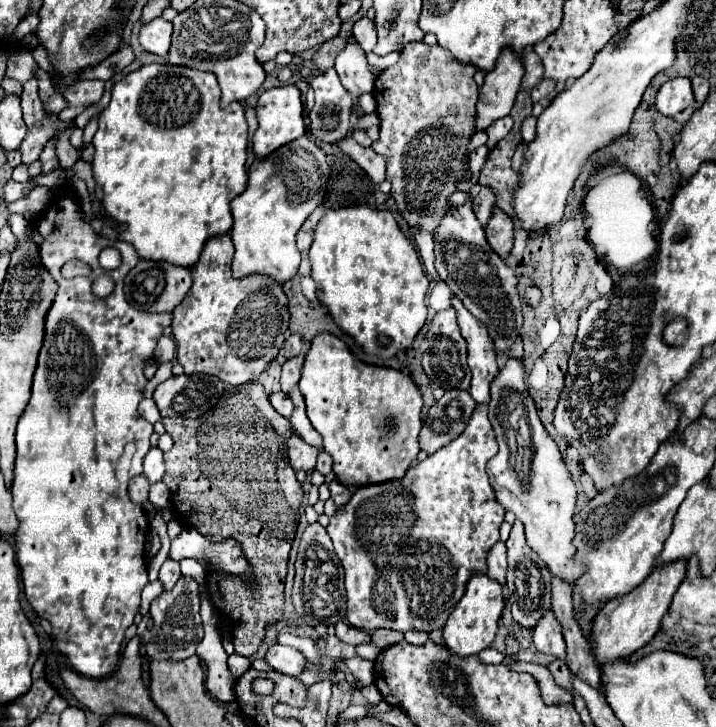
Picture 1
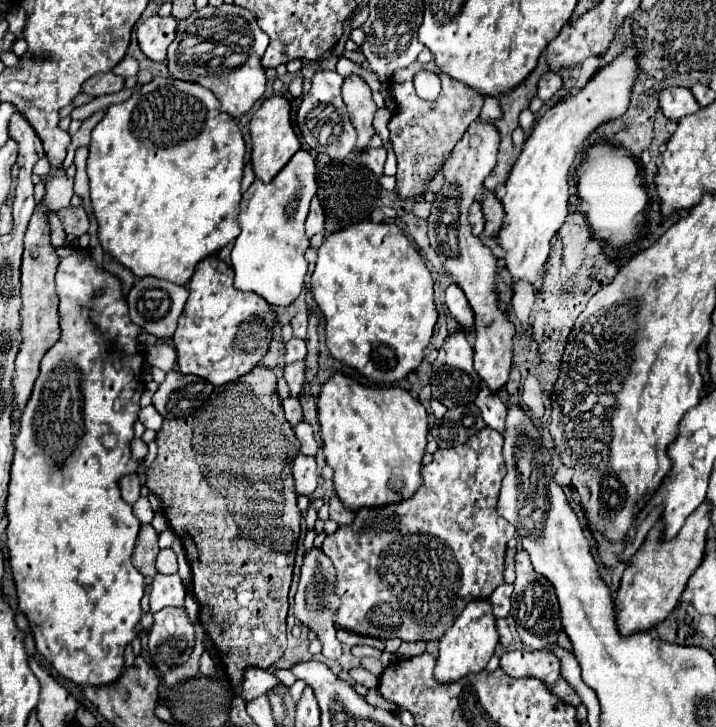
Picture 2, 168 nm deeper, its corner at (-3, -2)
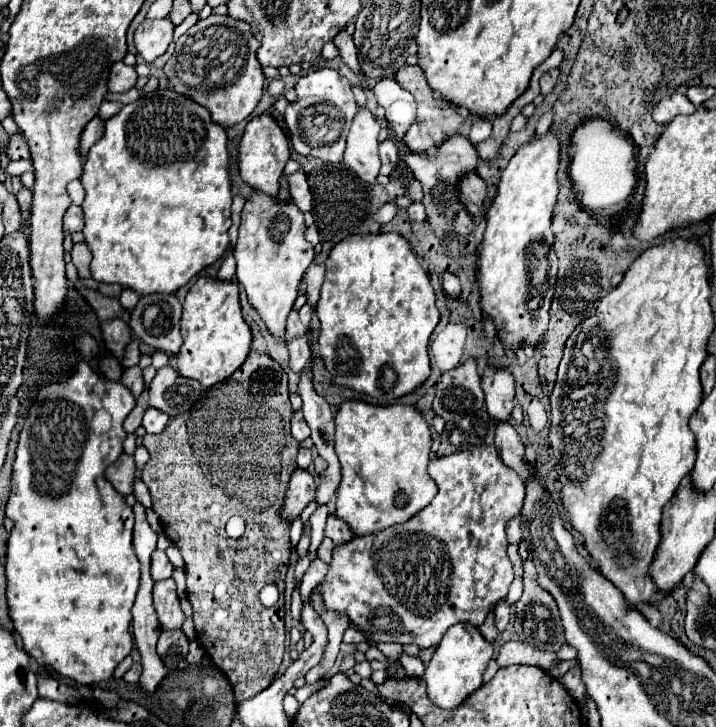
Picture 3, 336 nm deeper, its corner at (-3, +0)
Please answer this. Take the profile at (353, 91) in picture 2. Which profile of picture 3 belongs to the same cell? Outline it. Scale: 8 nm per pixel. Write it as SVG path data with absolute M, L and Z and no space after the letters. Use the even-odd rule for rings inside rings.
M358 109L346 139L344 163L368 185L376 185L380 157L378 157L378 131L380 125L368 109Z

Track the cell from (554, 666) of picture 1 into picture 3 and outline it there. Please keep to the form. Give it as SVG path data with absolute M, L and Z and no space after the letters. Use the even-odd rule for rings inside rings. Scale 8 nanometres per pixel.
M508 641L502 645L496 663L500 667L508 667L508 665L536 665L542 667L546 673L550 673L550 667L556 663L556 653L548 653L548 651L540 651L534 649L530 645L524 645L520 641Z

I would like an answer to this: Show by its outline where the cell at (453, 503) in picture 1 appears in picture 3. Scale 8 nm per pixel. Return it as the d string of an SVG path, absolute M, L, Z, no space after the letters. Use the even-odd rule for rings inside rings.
M494 445L490 447L474 447L474 449L468 449L468 451L462 451L462 453L456 453L456 455L450 455L450 457L438 457L438 459L432 459L430 465L428 465L428 473L432 475L432 479L436 481L438 485L438 495L434 497L434 501L422 511L418 513L418 517L414 517L412 521L408 521L406 525L396 525L394 529L388 529L380 535L366 535L366 537L356 537L354 541L350 541L350 545L338 545L338 549L334 549L334 557L332 557L332 563L330 563L330 569L324 577L324 581L318 585L322 589L322 597L326 597L326 605L330 605L332 609L338 609L342 613L346 613L352 621L352 625L356 629L360 629L370 641L378 643L378 641L396 641L400 645L406 645L406 643L416 643L420 649L428 649L428 647L436 647L440 641L442 641L442 635L456 623L470 623L474 627L480 627L482 621L486 619L490 607L504 599L506 593L508 593L508 587L514 579L514 571L512 571L512 563L506 555L506 547L508 547L508 539L506 539L506 523L512 515L520 513L520 507L524 503L524 495L526 495L526 487L522 485L520 477L506 469L506 465L502 465Z

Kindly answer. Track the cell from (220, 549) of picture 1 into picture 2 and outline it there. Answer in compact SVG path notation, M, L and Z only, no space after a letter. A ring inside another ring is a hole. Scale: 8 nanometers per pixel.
M162 549L156 559L158 573L176 573L178 571L178 559L172 549Z

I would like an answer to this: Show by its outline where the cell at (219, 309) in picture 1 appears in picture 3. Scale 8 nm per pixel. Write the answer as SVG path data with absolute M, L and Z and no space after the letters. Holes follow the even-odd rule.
M198 277L184 299L180 327L184 345L178 353L178 373L182 377L200 381L204 387L212 387L228 379L244 363L250 351L252 333L242 319L238 287L234 283Z

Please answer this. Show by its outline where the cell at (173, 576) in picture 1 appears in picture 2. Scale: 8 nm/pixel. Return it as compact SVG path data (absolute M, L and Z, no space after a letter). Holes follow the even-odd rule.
M158 573L152 581L152 593L150 593L150 613L160 611L162 607L176 607L178 603L184 603L186 589L178 573L162 575Z

